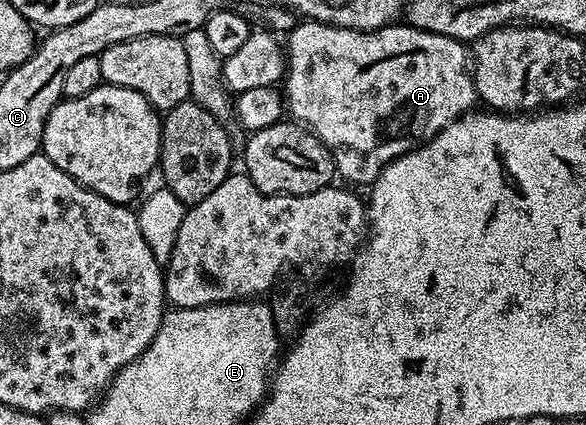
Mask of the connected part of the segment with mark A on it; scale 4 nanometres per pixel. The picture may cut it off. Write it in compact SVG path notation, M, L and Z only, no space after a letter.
M302 20L295 25L294 29L289 31L288 37L284 42L284 53L286 55L286 72L284 75L284 106L288 111L289 117L293 121L304 124L307 130L311 130L313 134L318 137L329 149L330 155L334 158L334 165L337 173L342 174L350 182L366 182L365 184L372 184L380 176L382 169L387 166L392 160L396 160L400 156L404 156L409 150L414 150L418 146L423 146L425 142L430 142L434 139L438 133L444 129L448 124L452 124L456 119L462 117L463 114L469 114L475 109L474 102L479 101L478 89L474 86L474 75L472 73L472 62L468 57L468 50L463 43L459 42L456 38L449 38L448 36L440 36L439 34L433 34L427 30L417 30L415 26L409 24L391 24L380 28L379 30L349 30L348 28L340 28L339 26L330 26L327 22L312 22L309 20Z

